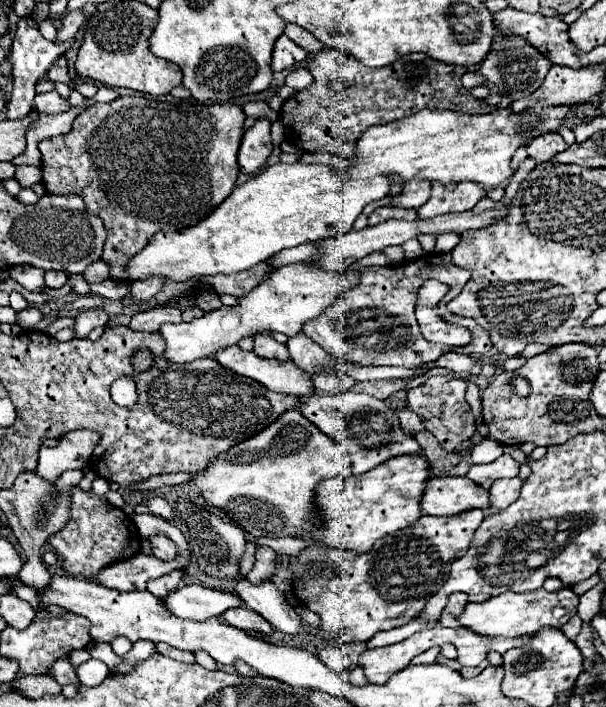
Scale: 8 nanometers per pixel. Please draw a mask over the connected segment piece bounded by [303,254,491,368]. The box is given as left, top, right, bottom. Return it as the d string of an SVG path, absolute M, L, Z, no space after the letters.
M441 254L439 256L423 256L423 258L419 258L419 270L415 270L415 268L393 268L393 282L387 282L387 286L383 284L383 288L373 286L373 284L369 284L369 286L357 284L357 288L349 288L349 292L343 292L337 300L333 300L333 304L329 304L329 308L325 308L325 312L319 318L309 320L303 326L303 332L307 336L311 336L311 340L315 340L331 356L343 356L343 358L347 358L359 366L417 368L421 364L439 360L447 352L459 352L465 356L485 354L491 348L489 332L485 328L481 328L475 320L465 324L473 334L473 342L465 348L445 348L441 344L429 344L421 336L413 308L417 302L417 290L429 278L439 280L439 282L453 288L443 298L443 302L447 304L449 300L453 300L463 290L463 286L471 278L471 272L465 268L453 266L453 260L449 254L445 254L445 256L441 256Z

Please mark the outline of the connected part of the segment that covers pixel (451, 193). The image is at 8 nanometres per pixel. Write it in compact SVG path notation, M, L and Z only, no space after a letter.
M461 182L455 188L445 188L443 184L433 184L431 198L419 210L419 218L433 218L447 212L465 212L471 210L487 190L475 182Z

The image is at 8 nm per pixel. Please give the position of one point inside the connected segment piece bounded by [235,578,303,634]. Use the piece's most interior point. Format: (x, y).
(264, 598)

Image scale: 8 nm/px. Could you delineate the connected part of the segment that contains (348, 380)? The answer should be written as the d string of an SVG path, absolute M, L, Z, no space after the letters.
M323 374L323 376L315 376L313 378L315 390L317 392L327 392L327 394L341 394L345 390L349 390L355 380L351 376L337 376L337 374Z

